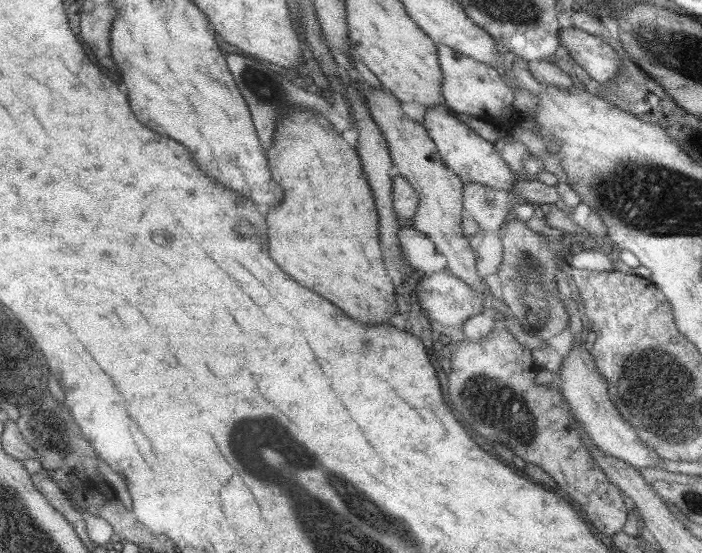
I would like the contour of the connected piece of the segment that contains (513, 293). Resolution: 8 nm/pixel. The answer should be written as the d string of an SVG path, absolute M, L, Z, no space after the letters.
M512 212L505 217L497 231L502 244L502 263L496 277L508 313L518 320L525 332L541 340L549 340L569 324L562 305L563 298L555 286L558 269L552 248L548 248L547 237L531 230Z

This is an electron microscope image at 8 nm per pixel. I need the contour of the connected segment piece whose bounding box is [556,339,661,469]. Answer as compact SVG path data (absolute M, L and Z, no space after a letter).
M584 339L573 341L568 352L567 357L563 358L561 368L558 371L557 388L561 389L560 394L570 408L570 412L581 424L590 441L601 452L618 458L635 469L656 468L656 464L661 458L656 455L652 448L640 441L635 429L621 417L615 405L610 402L607 382L597 371L593 358L589 354L589 346Z

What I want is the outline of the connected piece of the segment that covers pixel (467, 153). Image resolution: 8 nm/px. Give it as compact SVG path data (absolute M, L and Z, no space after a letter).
M443 105L425 107L422 125L429 135L429 138L434 142L443 164L448 167L449 170L452 170L453 174L463 183L475 182L486 187L511 190L512 183L516 181L516 177L507 164L505 164L505 161L498 155L498 152L489 141L485 141L482 137L477 135L477 132L471 130L471 128L467 127L463 122L457 120L451 110L448 111Z

